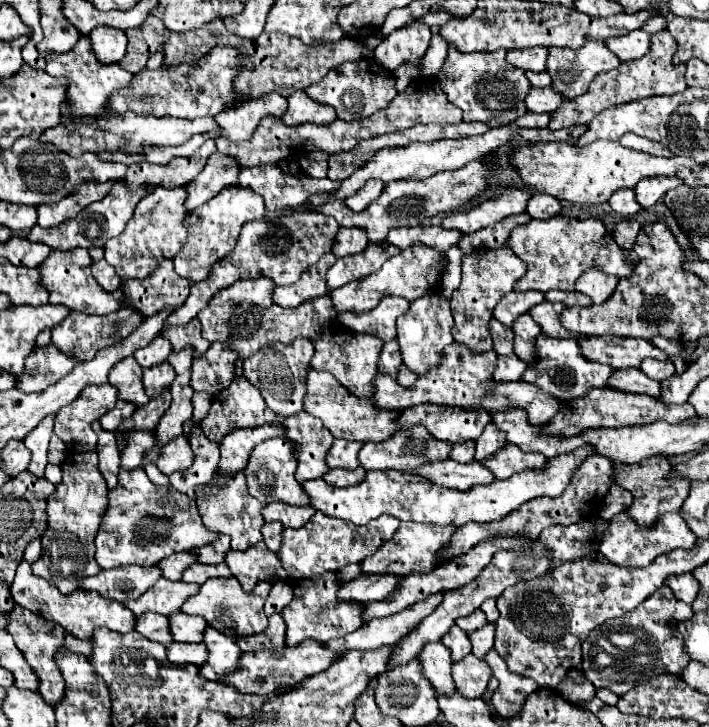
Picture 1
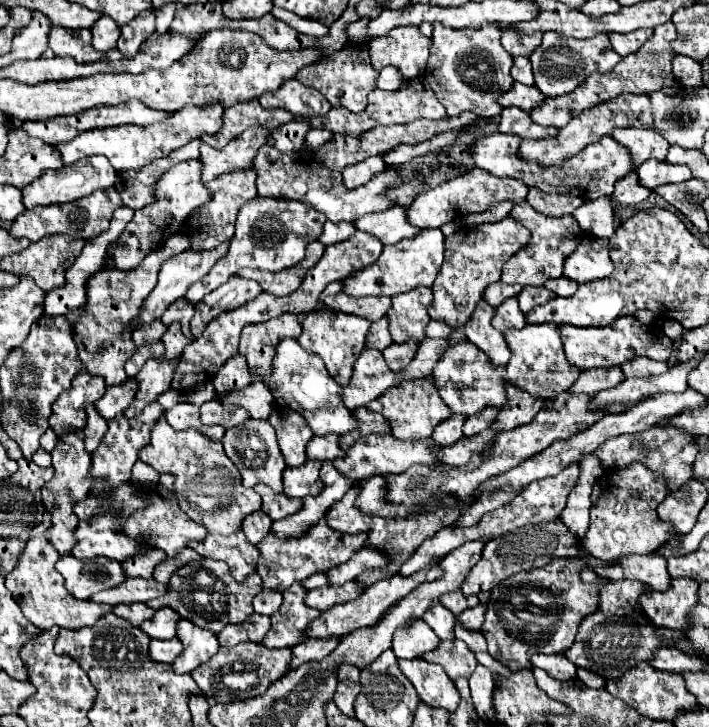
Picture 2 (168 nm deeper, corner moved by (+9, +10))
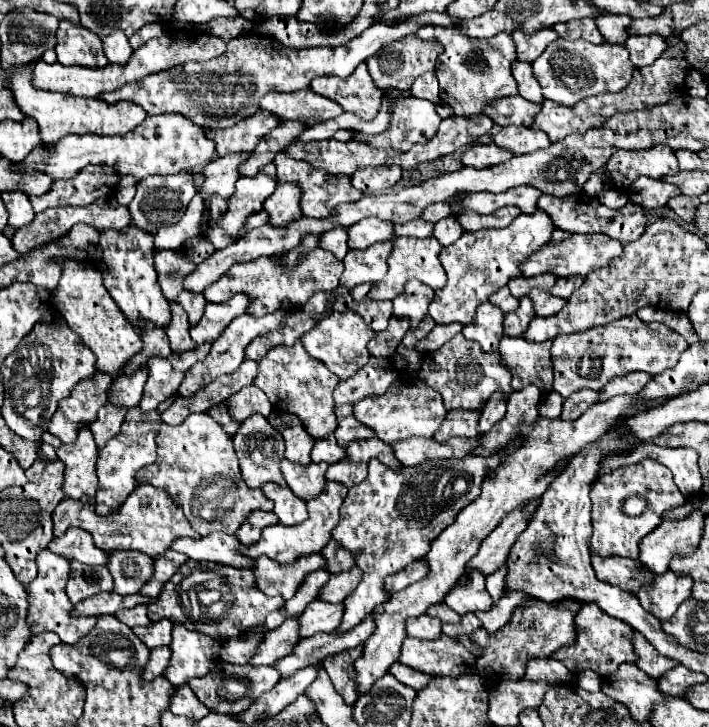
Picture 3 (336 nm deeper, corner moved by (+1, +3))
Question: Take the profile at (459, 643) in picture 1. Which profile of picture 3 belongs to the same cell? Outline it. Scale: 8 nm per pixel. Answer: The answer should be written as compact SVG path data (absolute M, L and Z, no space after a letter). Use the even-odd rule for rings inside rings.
M438 603L438 605L432 605L430 609L428 609L428 615L430 617L438 617L442 623L452 623L452 625L456 625L462 617L458 615L458 613L454 613L446 603Z

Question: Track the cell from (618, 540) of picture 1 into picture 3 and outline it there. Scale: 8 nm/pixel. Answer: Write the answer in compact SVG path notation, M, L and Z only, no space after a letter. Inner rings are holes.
M644 459L628 467L620 467L600 477L598 481L594 481L590 489L590 499L592 499L592 527L594 527L594 533L590 539L592 551L600 553L600 557L620 555L620 557L630 557L630 559L638 559L638 543L642 541L642 537L646 537L650 531L658 527L658 523L662 521L662 513L686 503L686 497L674 485L670 469L650 459ZM632 495L648 501L646 509L636 517L630 517L622 511L624 501Z

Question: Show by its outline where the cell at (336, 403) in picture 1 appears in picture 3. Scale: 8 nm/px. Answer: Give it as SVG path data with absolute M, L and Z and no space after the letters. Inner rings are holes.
M296 341L292 347L280 345L270 349L258 361L258 377L254 385L268 395L274 409L282 409L298 415L306 431L314 439L318 439L334 433L334 429L338 427L338 421L334 417L334 399L332 399L338 381L340 379L334 377L334 373L330 373L330 369L326 369L322 361L314 361L314 357L306 353L302 343Z

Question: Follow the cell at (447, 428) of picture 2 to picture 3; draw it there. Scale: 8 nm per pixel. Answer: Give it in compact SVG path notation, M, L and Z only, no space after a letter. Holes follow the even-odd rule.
M456 409L446 415L446 421L434 435L436 441L448 441L452 437L464 437L464 439L476 439L478 437L478 415L480 411L464 411Z

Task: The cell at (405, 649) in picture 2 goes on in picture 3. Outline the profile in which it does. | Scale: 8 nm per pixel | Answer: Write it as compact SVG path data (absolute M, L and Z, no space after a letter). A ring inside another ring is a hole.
M430 615L410 617L406 621L406 633L410 637L418 637L422 641L436 641L442 635L442 623Z

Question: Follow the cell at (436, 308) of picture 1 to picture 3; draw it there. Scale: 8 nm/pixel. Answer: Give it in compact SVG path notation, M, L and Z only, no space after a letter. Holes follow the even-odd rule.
M408 281L404 293L394 299L394 317L402 317L410 321L410 327L416 329L420 321L426 317L426 309L434 297L434 291L428 285L418 281Z

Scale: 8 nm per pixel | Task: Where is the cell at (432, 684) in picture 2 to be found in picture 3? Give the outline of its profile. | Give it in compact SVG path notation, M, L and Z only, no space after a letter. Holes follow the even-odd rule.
M394 663L394 665L390 667L390 673L392 673L394 677L398 677L400 683L404 683L404 685L416 689L416 691L424 689L424 687L430 683L430 679L432 679L428 673L418 673L416 669L410 669L408 665L402 665L402 663Z

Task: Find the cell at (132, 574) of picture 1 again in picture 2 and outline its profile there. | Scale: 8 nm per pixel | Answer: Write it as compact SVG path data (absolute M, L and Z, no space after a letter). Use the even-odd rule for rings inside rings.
M62 556L56 562L56 570L62 574L66 590L78 600L86 600L90 594L114 588L126 580L120 562L110 558L78 560L74 556Z

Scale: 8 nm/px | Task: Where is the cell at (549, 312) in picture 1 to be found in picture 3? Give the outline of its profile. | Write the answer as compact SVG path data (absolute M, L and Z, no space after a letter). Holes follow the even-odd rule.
M532 289L528 297L532 299L532 305L534 305L534 311L536 311L538 317L550 317L550 315L558 313L566 305L564 299L554 297L552 293L546 293L542 289Z

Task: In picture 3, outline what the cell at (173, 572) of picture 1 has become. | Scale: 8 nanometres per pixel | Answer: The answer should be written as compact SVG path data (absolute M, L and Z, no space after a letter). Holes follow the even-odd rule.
M114 551L110 553L108 569L114 577L114 591L120 595L138 593L150 573L154 573L154 559L138 551Z

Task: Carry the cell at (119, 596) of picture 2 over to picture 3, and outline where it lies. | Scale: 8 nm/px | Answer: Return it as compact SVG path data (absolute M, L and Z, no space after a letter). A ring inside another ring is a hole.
M98 593L82 603L78 603L74 607L74 615L114 615L118 609L130 609L134 605L140 605L140 603L150 603L154 601L152 597L142 597L140 593L134 593L130 597L126 595L118 595L118 593Z

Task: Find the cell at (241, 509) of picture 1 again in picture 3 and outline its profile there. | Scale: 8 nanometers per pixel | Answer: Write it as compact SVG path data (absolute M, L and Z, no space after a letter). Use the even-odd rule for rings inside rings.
M192 413L176 427L162 423L156 443L158 459L138 473L136 483L150 483L164 489L176 505L182 505L190 525L202 537L214 531L234 535L254 509L272 511L272 501L260 489L250 489L242 481L232 437L206 413Z

